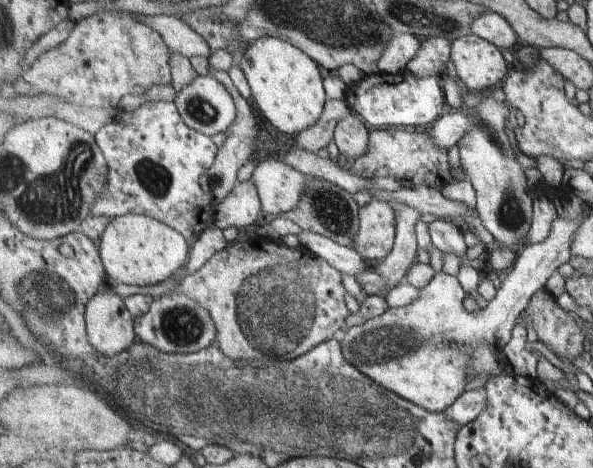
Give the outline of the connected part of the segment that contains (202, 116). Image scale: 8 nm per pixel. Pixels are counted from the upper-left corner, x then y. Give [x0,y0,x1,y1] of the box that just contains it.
[174,73,236,136]

